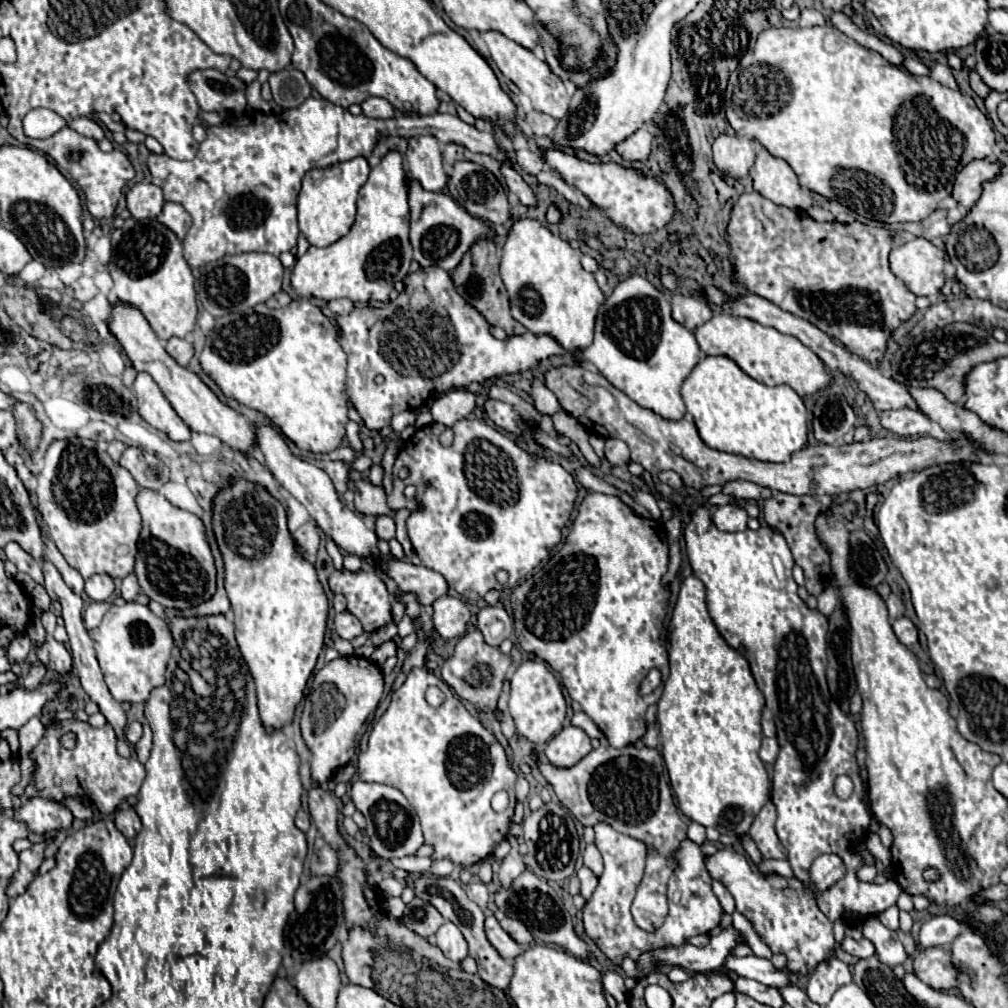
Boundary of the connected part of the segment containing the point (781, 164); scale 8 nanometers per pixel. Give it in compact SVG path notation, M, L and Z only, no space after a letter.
M759 149L751 177L755 191L771 199L775 205L805 211L813 203L811 191L799 185L789 163L773 157L767 149Z

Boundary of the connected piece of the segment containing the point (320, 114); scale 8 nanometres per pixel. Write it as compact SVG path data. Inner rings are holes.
M309 97L301 107L285 110L278 117L245 112L219 127L207 127L207 139L199 145L195 159L177 161L163 153L149 153L147 167L151 171L151 183L163 189L165 201L183 205L193 217L193 225L183 239L183 253L191 267L247 251L279 257L299 237L297 195L303 175L313 167L329 167L357 155L369 157L377 139L387 135L433 135L441 143L457 143L475 153L493 155L503 163L509 161L499 151L493 133L479 131L453 115L433 113L371 119L351 115L345 107L325 99Z

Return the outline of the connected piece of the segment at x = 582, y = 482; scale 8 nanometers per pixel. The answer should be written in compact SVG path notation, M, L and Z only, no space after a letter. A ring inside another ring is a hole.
M580 466L575 470L575 479L580 486L587 489L588 491L601 492L605 494L611 494L619 497L627 506L631 507L635 513L642 517L651 519L651 514L644 507L639 505L635 499L625 491L622 491L615 486L608 484L602 479L595 476L588 467Z

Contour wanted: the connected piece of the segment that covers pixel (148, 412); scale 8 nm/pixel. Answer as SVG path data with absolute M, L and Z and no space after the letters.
M139 373L135 379L135 395L139 399L139 415L155 429L163 431L171 441L191 441L191 429L169 405L151 375Z

